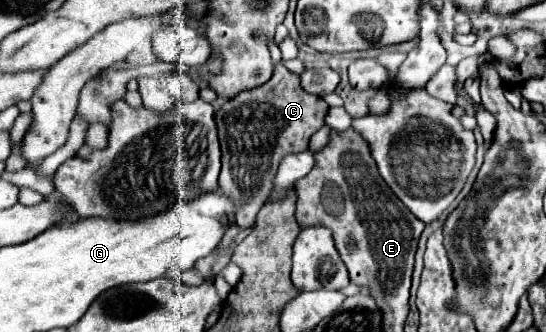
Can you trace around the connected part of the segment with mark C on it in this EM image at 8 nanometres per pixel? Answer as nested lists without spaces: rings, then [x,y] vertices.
[[[284,64],[274,66],[272,78],[252,90],[240,92],[238,96],[226,100],[222,108],[216,112],[216,128],[218,128],[218,140],[222,148],[222,172],[220,172],[220,188],[224,196],[230,196],[236,206],[236,222],[240,228],[252,228],[256,214],[268,200],[272,188],[274,188],[274,178],[278,172],[280,162],[290,156],[308,150],[308,140],[310,136],[324,126],[324,116],[328,114],[328,104],[320,96],[308,94],[300,86],[300,76],[290,72]]]

